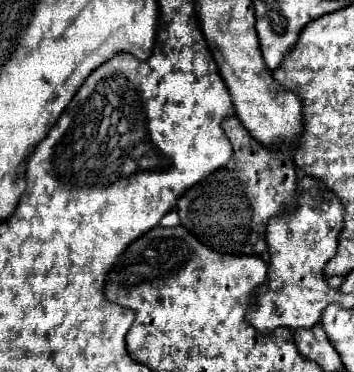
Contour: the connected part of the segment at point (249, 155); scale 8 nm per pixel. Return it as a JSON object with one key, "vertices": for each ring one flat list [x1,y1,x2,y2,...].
{"vertices":[[229,117,223,121,223,131,227,133,231,145,233,145,233,159,217,169,213,175,191,187,179,201,177,201,177,213,181,217,181,225,197,237,199,243,205,243,205,247,227,253,227,255,255,255,267,249,265,243,265,227,273,215,281,215,289,203,297,201,297,175,295,165,289,155,289,151,269,151,263,145,255,143,255,139,249,135,249,131,239,123,237,117]]}

